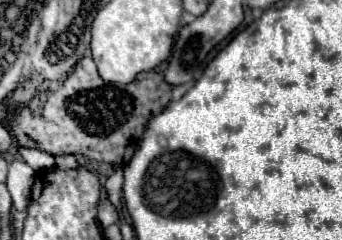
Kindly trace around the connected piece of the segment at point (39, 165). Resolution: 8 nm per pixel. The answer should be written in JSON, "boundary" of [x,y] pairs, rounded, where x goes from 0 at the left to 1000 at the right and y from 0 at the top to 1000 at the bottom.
{"boundary":[[[53,608],[53,642],[58,642],[64,667],[70,667],[82,692],[94,692],[105,717],[146,708],[146,700],[158,692],[158,650],[123,633],[123,625],[82,625],[82,617],[58,617],[58,608]]]}

